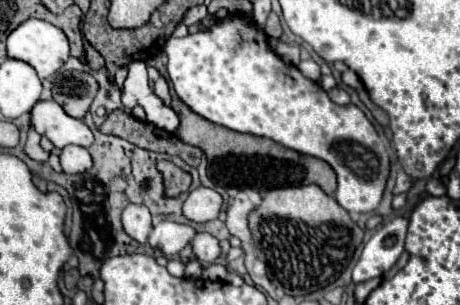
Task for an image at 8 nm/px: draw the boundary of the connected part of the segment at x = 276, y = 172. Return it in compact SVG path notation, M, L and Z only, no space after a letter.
M171 89L171 97L173 97L171 107L181 117L181 125L175 131L175 135L179 139L183 139L183 143L195 145L195 147L199 147L207 155L209 165L211 165L211 169L209 169L211 171L211 179L217 185L251 187L251 189L257 189L259 193L263 193L265 189L273 189L273 187L291 187L291 185L315 183L327 195L335 193L335 189L337 189L337 175L335 175L333 167L329 163L325 163L323 159L297 153L293 149L287 149L287 147L275 143L273 139L267 139L267 137L245 135L245 133L231 131L227 127L219 127L219 125L203 119L201 115L195 115L177 97L177 93L173 89Z

